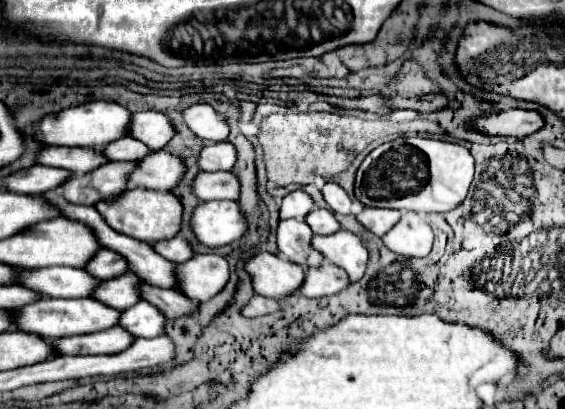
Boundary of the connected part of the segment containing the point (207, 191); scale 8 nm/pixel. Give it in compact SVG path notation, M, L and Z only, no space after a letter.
M230 171L218 173L198 173L192 181L192 193L200 201L212 199L238 199L238 179Z

